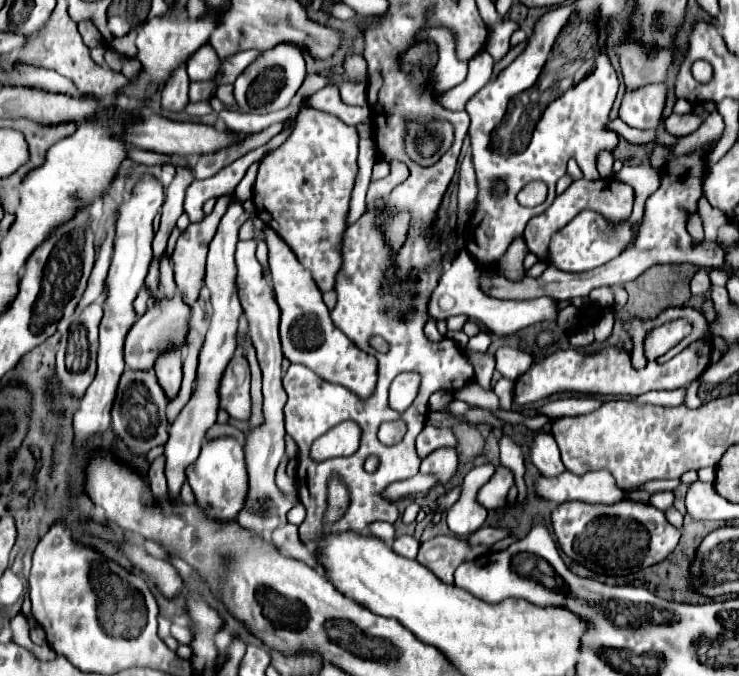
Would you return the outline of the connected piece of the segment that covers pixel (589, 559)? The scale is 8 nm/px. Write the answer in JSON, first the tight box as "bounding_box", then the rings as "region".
{"bounding_box":[551,500,681,576],"region":[[[621,500],[619,504],[565,502],[551,514],[551,526],[561,550],[585,568],[605,576],[627,576],[663,562],[679,544],[681,532],[651,504]]]}

